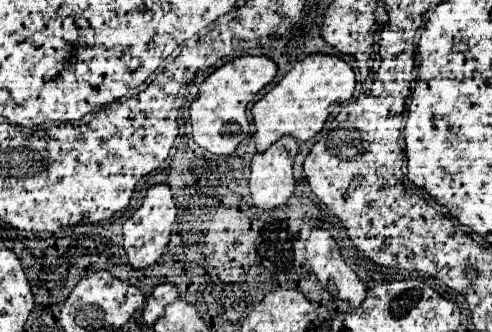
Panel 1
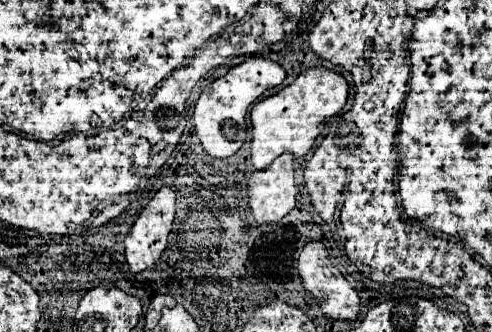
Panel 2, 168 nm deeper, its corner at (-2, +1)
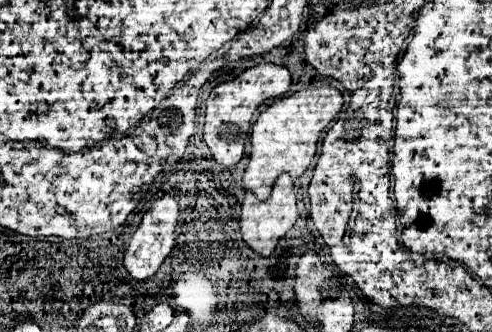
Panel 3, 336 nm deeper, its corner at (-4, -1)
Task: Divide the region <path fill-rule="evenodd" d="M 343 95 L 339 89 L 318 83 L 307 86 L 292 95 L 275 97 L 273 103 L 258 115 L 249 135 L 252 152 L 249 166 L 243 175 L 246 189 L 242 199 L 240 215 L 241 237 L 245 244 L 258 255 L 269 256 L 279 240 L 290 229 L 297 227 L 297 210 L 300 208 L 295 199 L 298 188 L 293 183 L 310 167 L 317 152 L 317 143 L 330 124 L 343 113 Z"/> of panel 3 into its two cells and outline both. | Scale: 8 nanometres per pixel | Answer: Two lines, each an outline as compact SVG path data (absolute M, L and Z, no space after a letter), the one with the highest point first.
M318 83L307 86L292 95L275 97L273 103L258 115L249 135L252 152L249 166L243 175L243 187L252 191L257 199L269 198L271 188L277 176L287 173L296 179L310 167L317 152L317 143L330 124L343 113L343 95L339 89Z
M287 173L277 176L274 180L269 198L265 200L257 199L252 191L246 190L244 199L242 199L242 212L240 215L241 237L245 244L256 251L258 255L269 256L275 250L279 240L284 238L290 229L297 227L297 210L300 208L297 199L295 199L298 188L293 183L295 179Z

